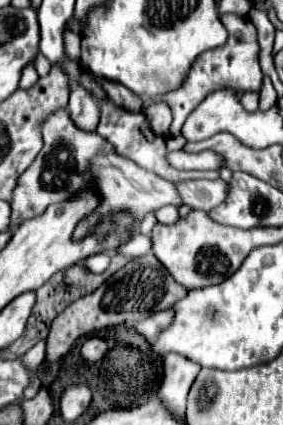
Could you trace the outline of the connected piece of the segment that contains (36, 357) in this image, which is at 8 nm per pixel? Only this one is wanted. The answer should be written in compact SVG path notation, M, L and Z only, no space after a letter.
M39 341L33 349L29 349L21 357L21 361L29 367L29 371L35 371L39 367L39 363L43 363L43 359L45 359L45 341Z

